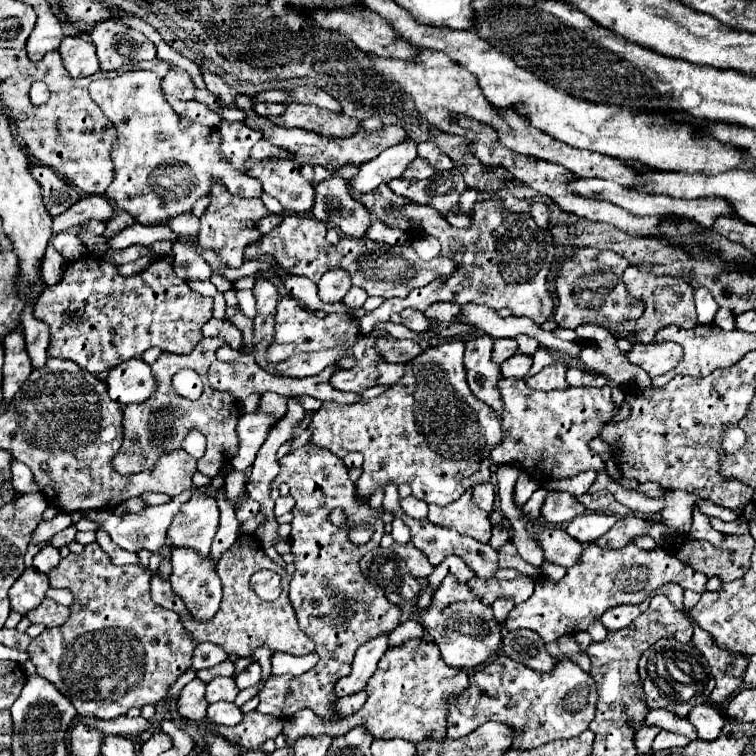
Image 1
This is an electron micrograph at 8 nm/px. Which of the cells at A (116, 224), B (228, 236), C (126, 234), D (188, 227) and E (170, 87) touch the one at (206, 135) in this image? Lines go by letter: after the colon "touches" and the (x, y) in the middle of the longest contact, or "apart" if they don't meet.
A: touches (128, 213)
B: touches (230, 193)
C: touches (151, 225)
D: touches (177, 215)
E: touches (160, 86)

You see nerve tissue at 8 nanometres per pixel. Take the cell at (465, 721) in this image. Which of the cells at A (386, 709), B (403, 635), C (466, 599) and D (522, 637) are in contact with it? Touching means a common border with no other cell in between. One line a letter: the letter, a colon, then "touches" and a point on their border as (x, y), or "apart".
A: touches (453, 701)
B: apart
C: touches (486, 662)
D: touches (528, 666)

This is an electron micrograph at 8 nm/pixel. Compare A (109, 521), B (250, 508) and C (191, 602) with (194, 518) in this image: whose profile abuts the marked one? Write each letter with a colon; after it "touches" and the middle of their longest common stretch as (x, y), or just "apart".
A: touches (183, 503)
B: apart
C: touches (193, 550)

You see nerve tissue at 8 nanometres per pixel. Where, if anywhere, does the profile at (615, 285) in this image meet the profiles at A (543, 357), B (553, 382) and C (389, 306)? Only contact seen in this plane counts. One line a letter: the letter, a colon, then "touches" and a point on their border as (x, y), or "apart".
A: apart
B: apart
C: touches (555, 305)

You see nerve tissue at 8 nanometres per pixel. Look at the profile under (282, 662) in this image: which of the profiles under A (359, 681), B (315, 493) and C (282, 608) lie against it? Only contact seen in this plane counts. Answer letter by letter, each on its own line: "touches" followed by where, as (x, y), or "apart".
A: apart
B: touches (304, 672)
C: touches (294, 654)

